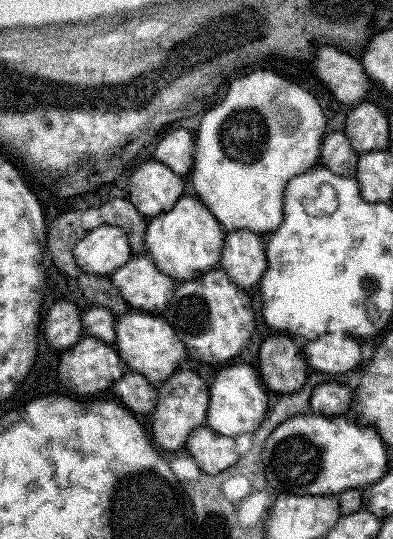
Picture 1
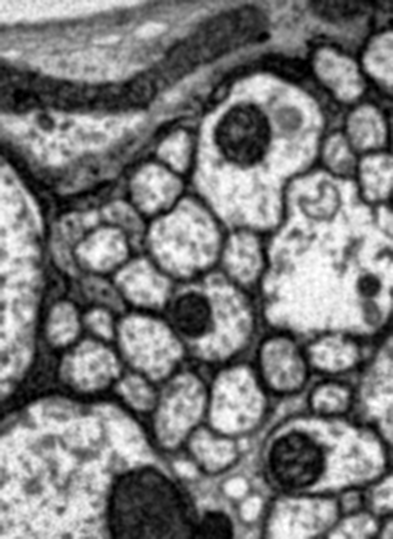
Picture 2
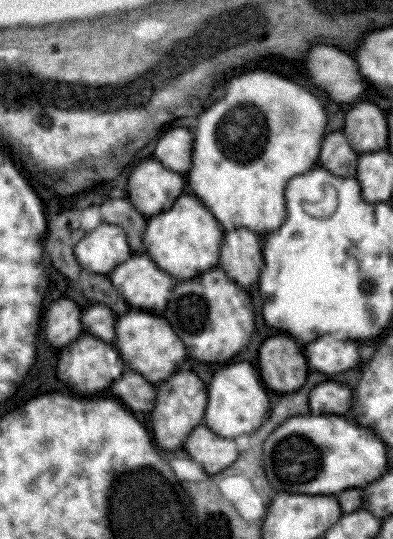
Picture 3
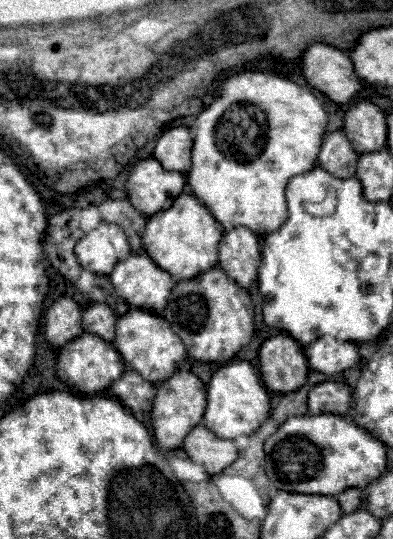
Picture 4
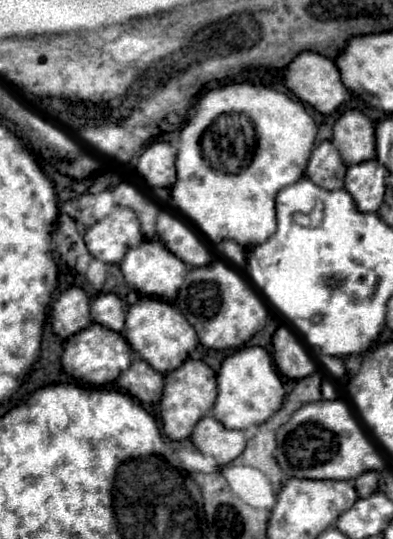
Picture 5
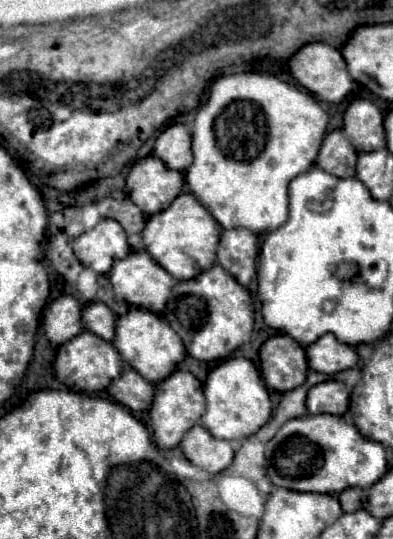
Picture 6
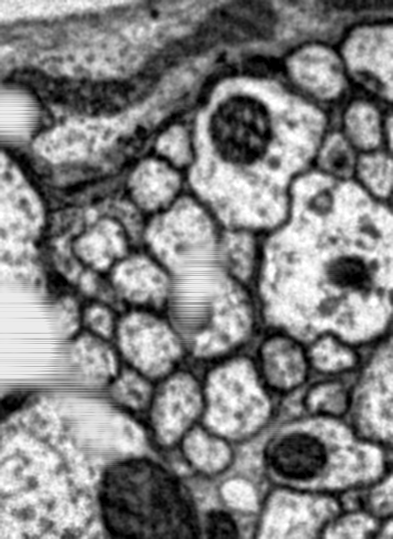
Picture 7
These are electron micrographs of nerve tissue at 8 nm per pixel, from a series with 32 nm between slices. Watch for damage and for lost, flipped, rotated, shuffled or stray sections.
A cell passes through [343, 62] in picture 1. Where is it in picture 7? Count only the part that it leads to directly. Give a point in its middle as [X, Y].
[317, 69]

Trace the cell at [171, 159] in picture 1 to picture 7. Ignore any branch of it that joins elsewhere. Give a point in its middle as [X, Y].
[174, 142]

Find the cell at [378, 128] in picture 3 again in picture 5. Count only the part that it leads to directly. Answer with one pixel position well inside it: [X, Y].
[353, 134]

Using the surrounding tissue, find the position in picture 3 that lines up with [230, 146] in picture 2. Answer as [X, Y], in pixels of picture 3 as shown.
[230, 146]

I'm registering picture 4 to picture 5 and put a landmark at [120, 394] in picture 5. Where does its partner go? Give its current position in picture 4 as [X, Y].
[112, 402]

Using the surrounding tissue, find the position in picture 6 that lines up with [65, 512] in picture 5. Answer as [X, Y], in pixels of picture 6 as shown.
[60, 517]

